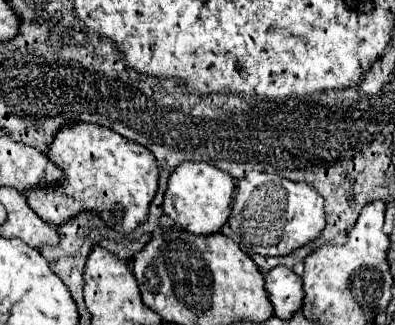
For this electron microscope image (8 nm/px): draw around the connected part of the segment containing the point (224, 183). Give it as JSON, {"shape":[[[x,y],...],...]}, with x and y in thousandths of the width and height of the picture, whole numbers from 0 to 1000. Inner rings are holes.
{"shape":[[[473,498],[453,505],[443,529],[428,542],[423,591],[438,603],[438,658],[423,658],[438,671],[438,683],[484,714],[484,720],[539,720],[554,714],[554,702],[575,683],[585,658],[585,622],[595,597],[595,554],[575,542],[575,529],[559,529],[554,517],[514,498]]]}

